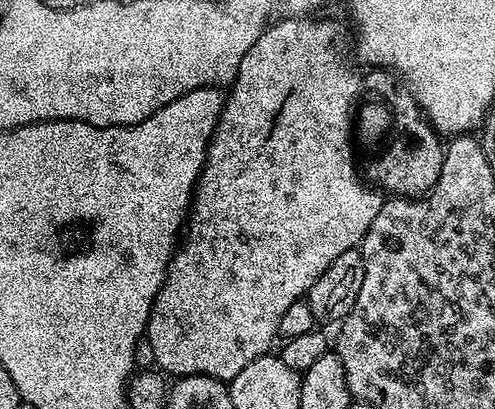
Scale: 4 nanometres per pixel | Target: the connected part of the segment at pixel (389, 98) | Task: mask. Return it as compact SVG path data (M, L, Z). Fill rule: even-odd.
M372 70L369 76L366 76L366 88L372 91L377 97L382 98L383 103L388 105L390 113L390 137L392 141L384 148L384 153L380 156L376 168L380 171L379 187L385 193L391 194L396 198L419 198L428 195L435 188L438 182L438 174L442 174L442 162L444 161L445 145L441 137L432 126L432 121L424 115L424 111L416 104L416 98L407 87L399 88L397 77L388 70Z

